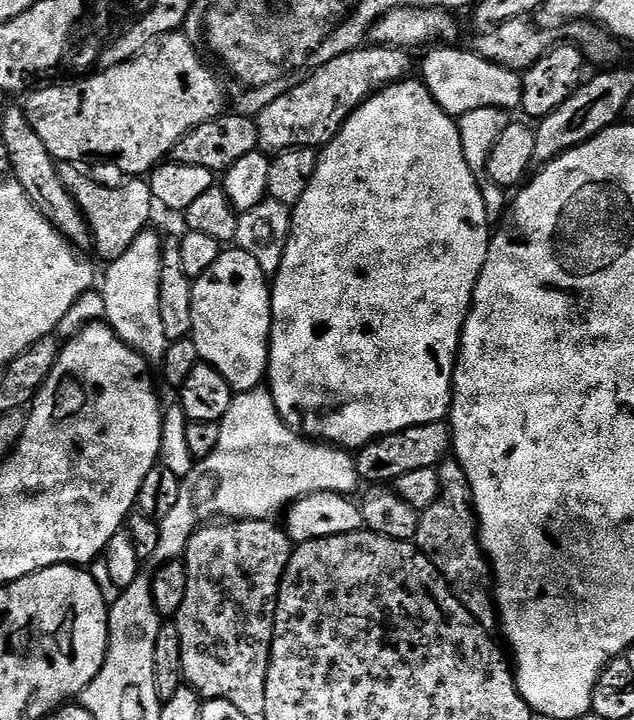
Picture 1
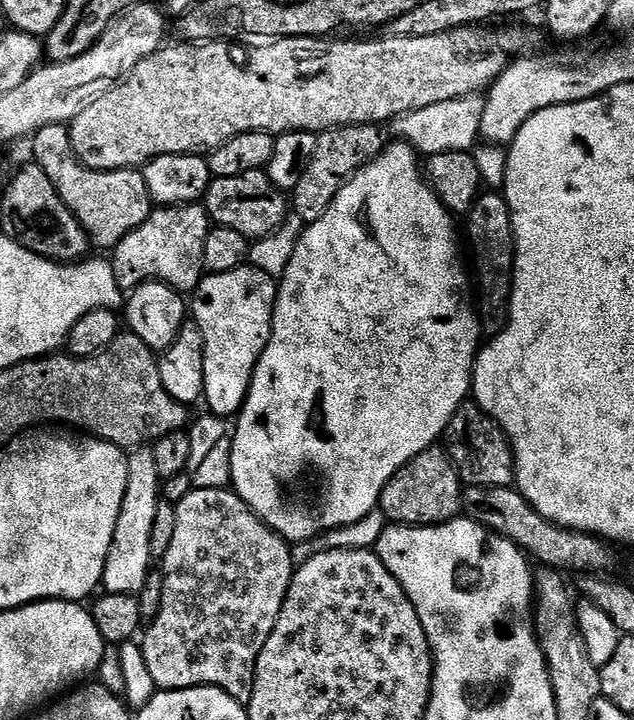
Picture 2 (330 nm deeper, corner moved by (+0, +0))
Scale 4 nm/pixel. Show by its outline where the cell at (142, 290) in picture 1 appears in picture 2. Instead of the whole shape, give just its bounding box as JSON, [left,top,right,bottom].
[102,447,162,596]

